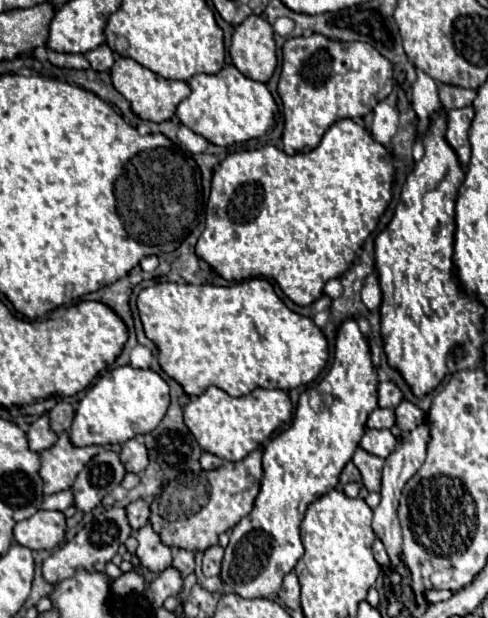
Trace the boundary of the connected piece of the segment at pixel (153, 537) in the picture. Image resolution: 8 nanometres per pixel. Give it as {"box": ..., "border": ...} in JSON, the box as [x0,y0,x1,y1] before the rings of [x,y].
{"box":[134,525,172,571],"border":[[[144,525],[138,533],[134,533],[134,537],[138,539],[138,559],[140,565],[150,569],[150,571],[164,571],[166,567],[170,567],[172,563],[172,555],[170,555],[170,547],[162,543],[160,535],[152,529],[152,525]]]}

